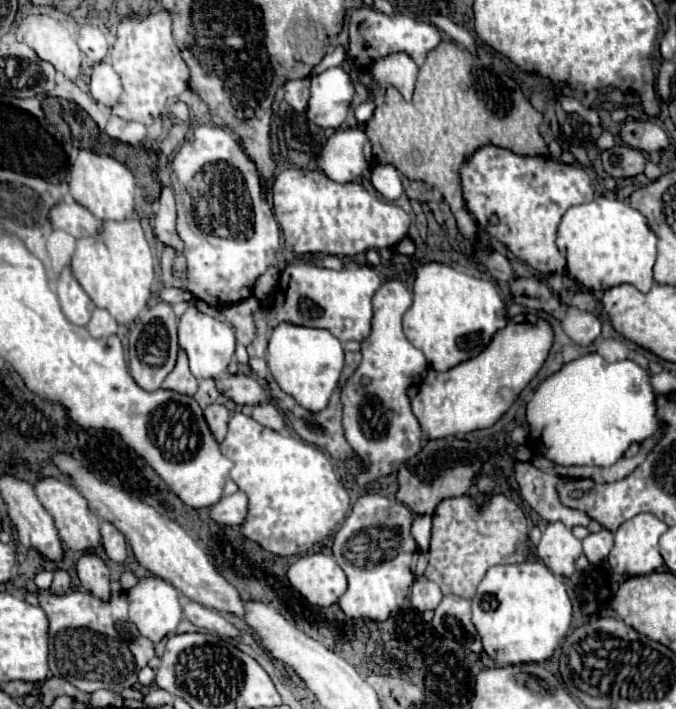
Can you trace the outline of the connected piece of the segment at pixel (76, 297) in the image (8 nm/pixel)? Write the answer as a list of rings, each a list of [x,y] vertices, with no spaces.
[[[64,267],[56,283],[56,291],[58,291],[58,301],[60,301],[60,307],[66,319],[70,323],[76,323],[78,327],[86,327],[88,319],[92,317],[94,303],[84,293],[84,289],[78,285],[78,281],[72,277],[70,267]]]

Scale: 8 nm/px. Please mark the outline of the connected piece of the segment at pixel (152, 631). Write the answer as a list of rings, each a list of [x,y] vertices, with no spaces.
[[[158,577],[140,579],[138,585],[128,589],[128,603],[130,603],[130,619],[132,619],[132,623],[138,627],[140,635],[148,637],[154,643],[168,637],[170,633],[174,633],[178,623],[184,619],[180,593],[176,591],[176,587],[172,587],[172,583],[168,583],[164,579],[158,579]]]

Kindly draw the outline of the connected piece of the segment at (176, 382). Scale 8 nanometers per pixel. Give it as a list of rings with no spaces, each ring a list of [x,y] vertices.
[[[180,351],[178,353],[178,363],[176,363],[176,367],[172,369],[172,373],[164,379],[164,383],[162,383],[162,387],[164,389],[170,389],[170,391],[180,391],[182,395],[196,395],[196,391],[198,391],[198,381],[196,381],[196,377],[190,373],[190,369],[188,369],[188,359],[186,359],[186,355]]]

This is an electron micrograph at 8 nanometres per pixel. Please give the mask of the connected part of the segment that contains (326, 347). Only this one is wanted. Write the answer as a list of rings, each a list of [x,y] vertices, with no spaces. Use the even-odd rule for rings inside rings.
[[[278,323],[268,337],[268,367],[280,389],[292,395],[304,409],[322,411],[338,385],[344,365],[342,343],[328,329]]]

